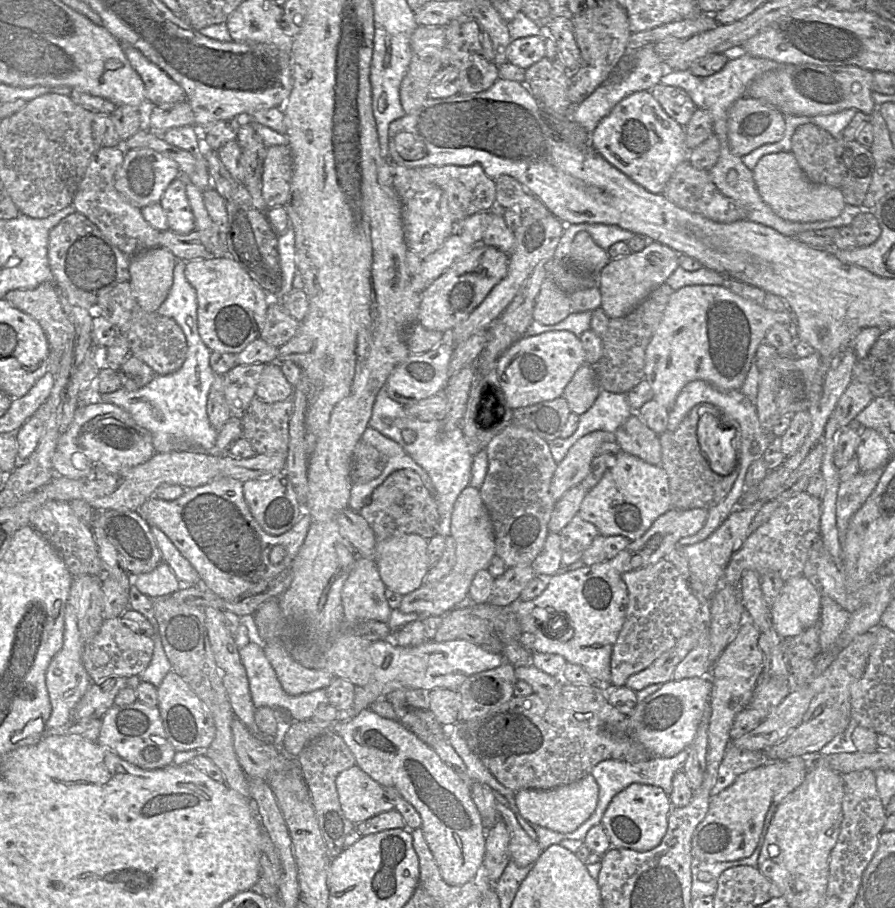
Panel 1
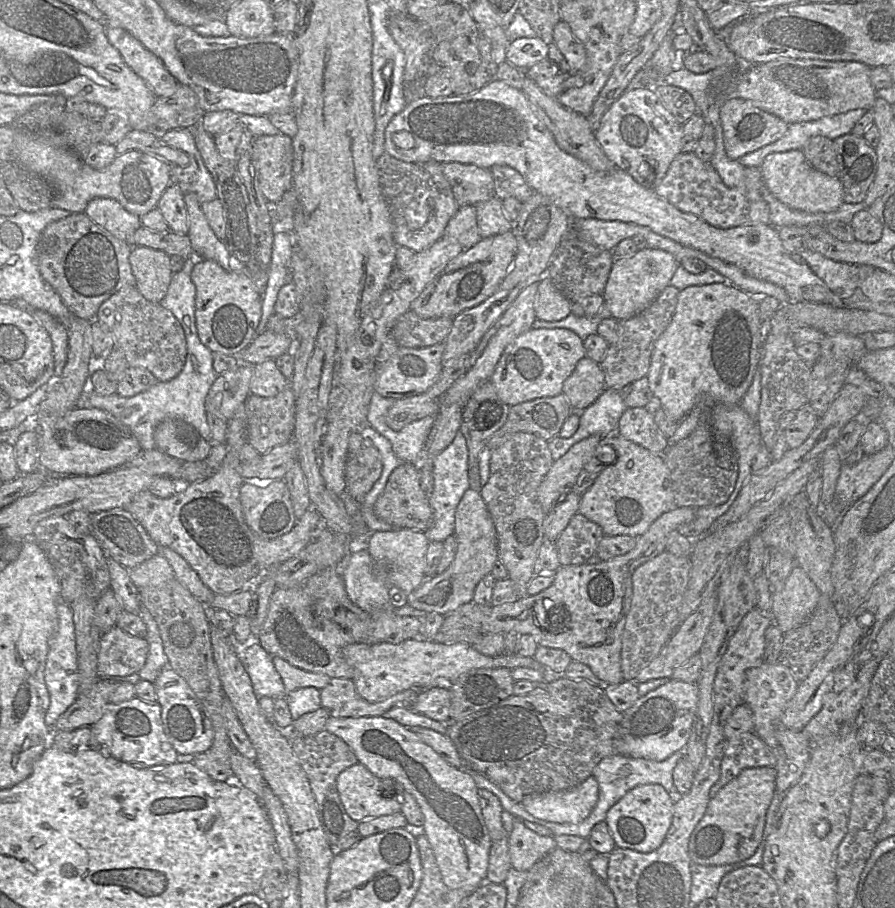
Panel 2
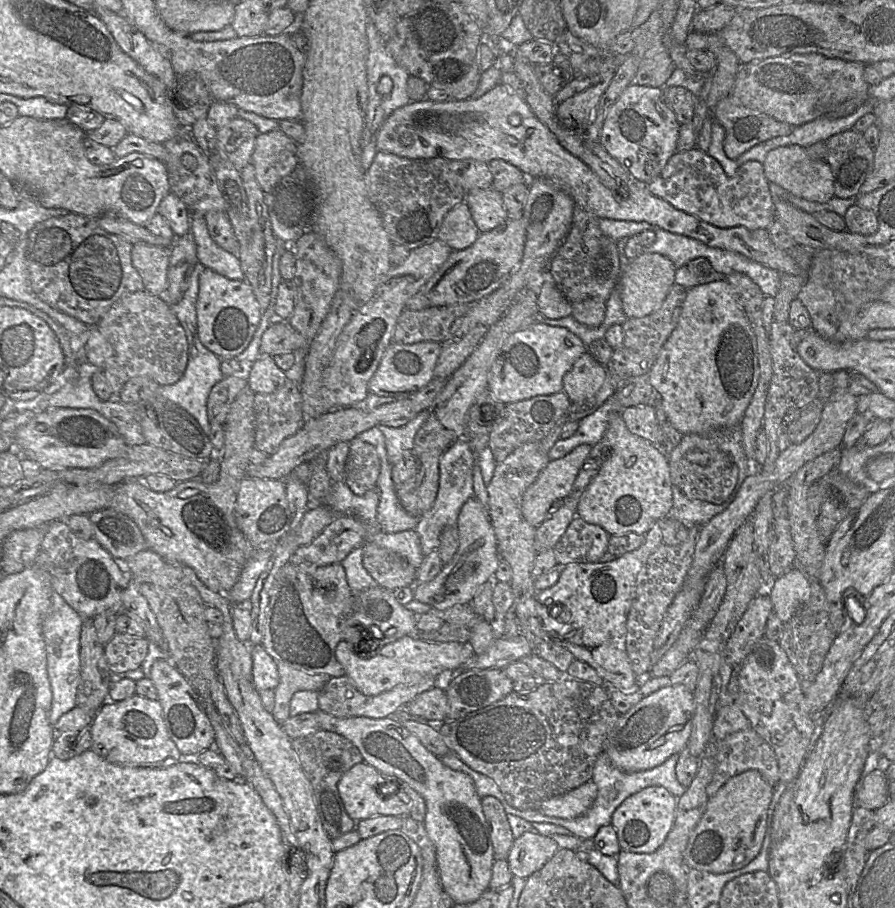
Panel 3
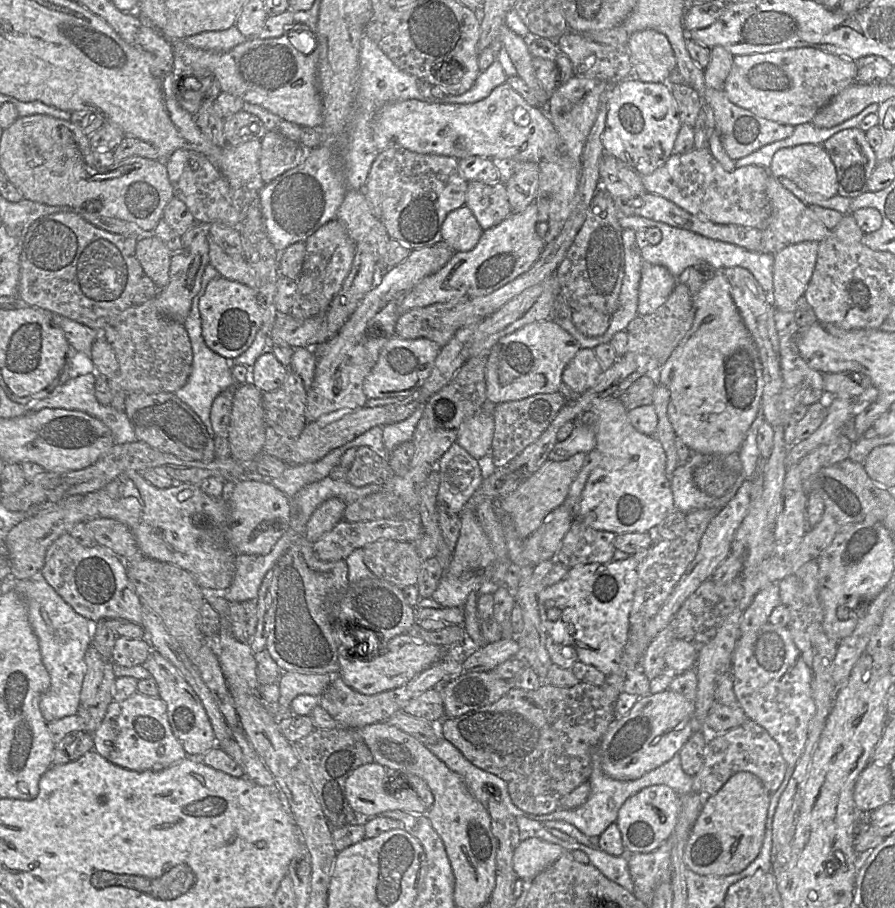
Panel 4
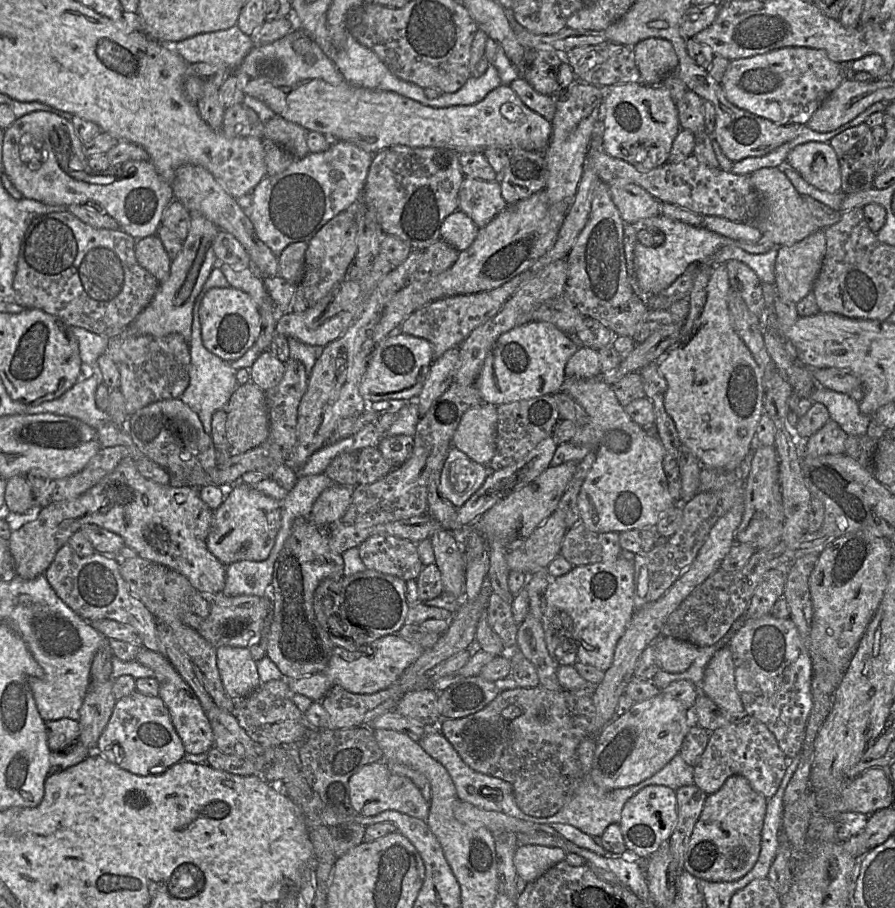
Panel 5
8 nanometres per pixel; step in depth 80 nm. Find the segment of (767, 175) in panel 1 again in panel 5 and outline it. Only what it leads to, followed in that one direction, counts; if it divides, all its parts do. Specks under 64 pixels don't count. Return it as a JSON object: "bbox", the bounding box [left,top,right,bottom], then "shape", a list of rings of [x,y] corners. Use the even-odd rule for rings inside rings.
{"bbox":[786,141,841,191],"shape":[[[810,141],[793,148],[786,162],[801,177],[821,191],[841,190],[841,174],[837,155],[828,142]]]}

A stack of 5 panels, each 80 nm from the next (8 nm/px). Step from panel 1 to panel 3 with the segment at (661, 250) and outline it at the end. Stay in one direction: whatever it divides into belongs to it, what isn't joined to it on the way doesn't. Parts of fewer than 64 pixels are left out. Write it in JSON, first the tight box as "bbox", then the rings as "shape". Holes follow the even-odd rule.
{"bbox":[616,253,675,318],"shape":[[[641,253],[627,260],[616,286],[626,317],[641,318],[659,309],[674,284],[675,271],[674,264],[658,253]]]}

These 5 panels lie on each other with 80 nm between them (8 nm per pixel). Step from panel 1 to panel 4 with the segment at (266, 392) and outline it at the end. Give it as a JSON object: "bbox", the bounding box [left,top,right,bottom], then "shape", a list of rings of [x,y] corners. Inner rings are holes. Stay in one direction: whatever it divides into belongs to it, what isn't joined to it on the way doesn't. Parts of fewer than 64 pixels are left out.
{"bbox":[253,350,288,392],"shape":[[[266,350],[253,365],[253,384],[262,392],[274,391],[282,386],[288,370],[271,351]]]}

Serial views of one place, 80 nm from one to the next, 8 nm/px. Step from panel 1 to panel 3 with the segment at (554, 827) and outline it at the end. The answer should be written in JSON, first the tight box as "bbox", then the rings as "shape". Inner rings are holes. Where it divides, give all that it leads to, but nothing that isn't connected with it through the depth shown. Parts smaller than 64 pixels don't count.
{"bbox":[538,779,597,819],"shape":[[[591,779],[577,788],[544,801],[538,811],[546,816],[573,819],[583,815],[597,797],[597,786]]]}

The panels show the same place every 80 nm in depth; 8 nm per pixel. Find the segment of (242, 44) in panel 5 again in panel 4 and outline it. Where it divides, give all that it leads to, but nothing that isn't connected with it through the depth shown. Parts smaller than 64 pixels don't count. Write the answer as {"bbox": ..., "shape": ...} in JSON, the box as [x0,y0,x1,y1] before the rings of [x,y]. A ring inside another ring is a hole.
{"bbox":[183,25,246,52],"shape":[[[235,25],[226,30],[201,32],[183,39],[193,48],[213,52],[228,52],[246,40]]]}

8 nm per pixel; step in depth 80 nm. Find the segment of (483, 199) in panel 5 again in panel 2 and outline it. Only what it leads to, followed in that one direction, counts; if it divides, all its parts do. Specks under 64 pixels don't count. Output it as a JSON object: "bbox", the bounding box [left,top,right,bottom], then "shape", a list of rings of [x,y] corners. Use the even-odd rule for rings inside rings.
{"bbox":[476,196,513,238],"shape":[[[493,196],[476,207],[477,224],[481,238],[512,231],[513,224],[503,209],[503,201]]]}

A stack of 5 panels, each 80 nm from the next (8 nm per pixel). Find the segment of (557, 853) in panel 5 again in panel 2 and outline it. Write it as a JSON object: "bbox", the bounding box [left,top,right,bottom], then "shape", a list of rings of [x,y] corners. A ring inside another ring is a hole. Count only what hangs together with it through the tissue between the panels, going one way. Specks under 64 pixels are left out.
{"bbox":[508,817,556,871],"shape":[[[519,817],[514,818],[513,830],[508,835],[511,866],[528,871],[550,853],[556,845],[554,836],[541,836],[531,831]]]}

